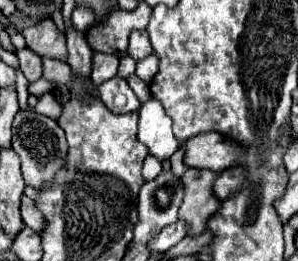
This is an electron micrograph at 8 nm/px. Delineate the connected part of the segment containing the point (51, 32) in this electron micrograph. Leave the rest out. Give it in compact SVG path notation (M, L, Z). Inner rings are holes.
M51 19L25 27L21 33L25 35L27 47L33 49L37 55L49 55L49 57L55 57L61 61L67 60L68 51L65 51L65 37L57 31L57 27Z

